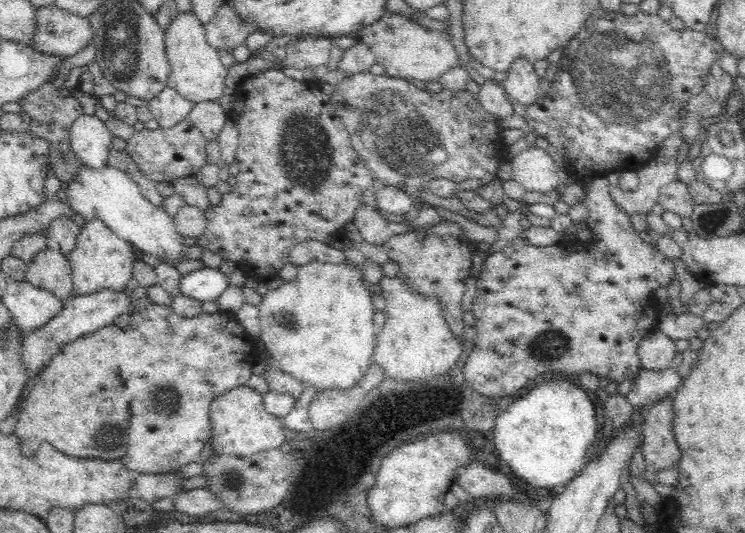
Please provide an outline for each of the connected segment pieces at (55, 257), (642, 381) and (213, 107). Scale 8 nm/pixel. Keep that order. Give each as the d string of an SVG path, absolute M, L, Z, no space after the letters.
M46 247L36 253L35 257L27 264L25 280L36 288L52 291L62 301L68 300L68 298L73 296L72 269L67 255L60 251Z
M671 366L657 371L641 369L634 378L632 390L625 397L637 410L638 408L646 410L652 403L672 394L672 390L679 388L684 380L684 375L679 374Z
M217 101L193 103L192 111L187 117L204 137L206 142L218 140L222 127L227 122L226 112Z

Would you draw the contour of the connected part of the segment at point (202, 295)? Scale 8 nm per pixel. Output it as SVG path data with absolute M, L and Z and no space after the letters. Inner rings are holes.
M204 267L181 275L178 292L200 302L212 302L228 288L228 276L220 267Z

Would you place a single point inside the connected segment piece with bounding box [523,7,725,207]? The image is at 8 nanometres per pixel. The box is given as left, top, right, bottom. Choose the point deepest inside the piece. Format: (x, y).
(623, 79)

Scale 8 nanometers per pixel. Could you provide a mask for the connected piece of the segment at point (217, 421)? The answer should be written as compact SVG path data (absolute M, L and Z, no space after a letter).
M246 385L231 388L212 401L210 410L212 434L209 442L214 448L214 453L248 458L264 450L281 448L285 442L286 426L283 418L272 415L264 409L262 396L263 394Z

